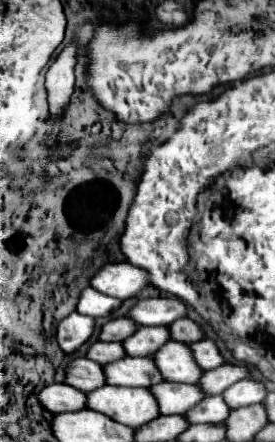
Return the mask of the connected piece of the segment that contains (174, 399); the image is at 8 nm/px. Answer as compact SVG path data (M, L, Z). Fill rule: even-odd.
M163 381L161 385L151 385L149 391L157 397L161 415L183 415L187 409L191 409L205 397L197 385L167 381Z

